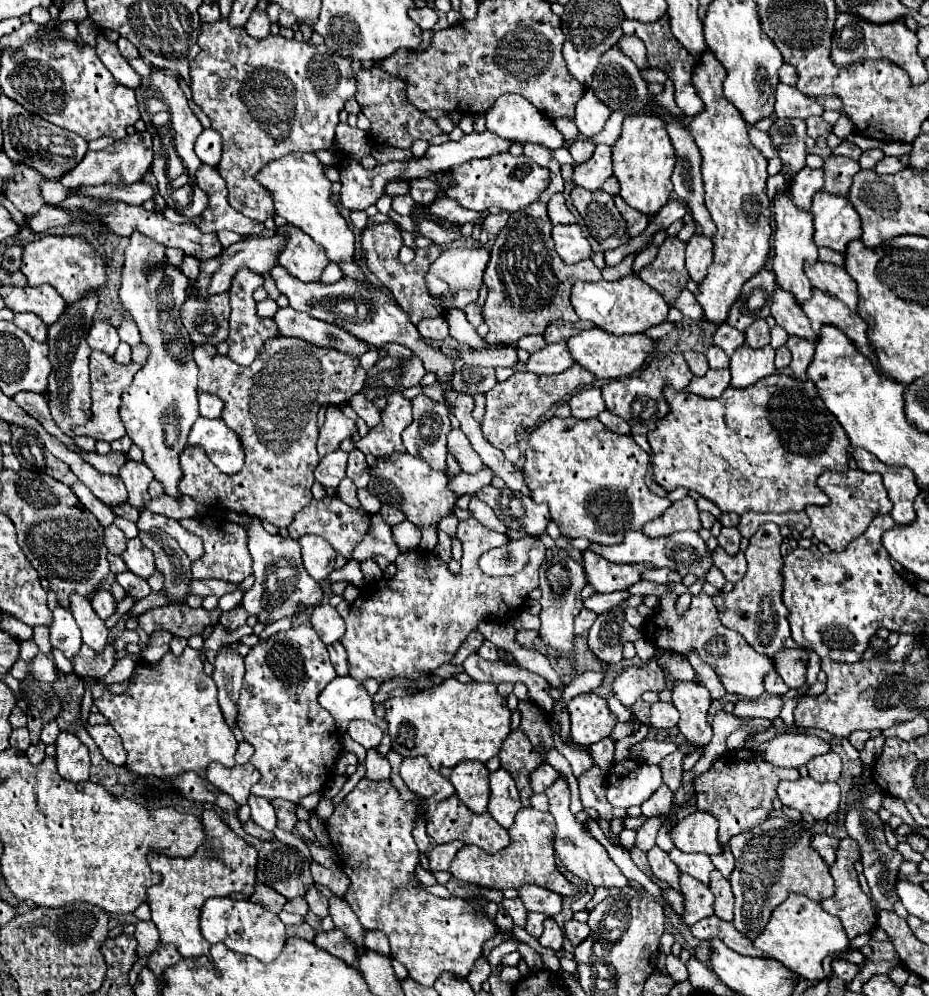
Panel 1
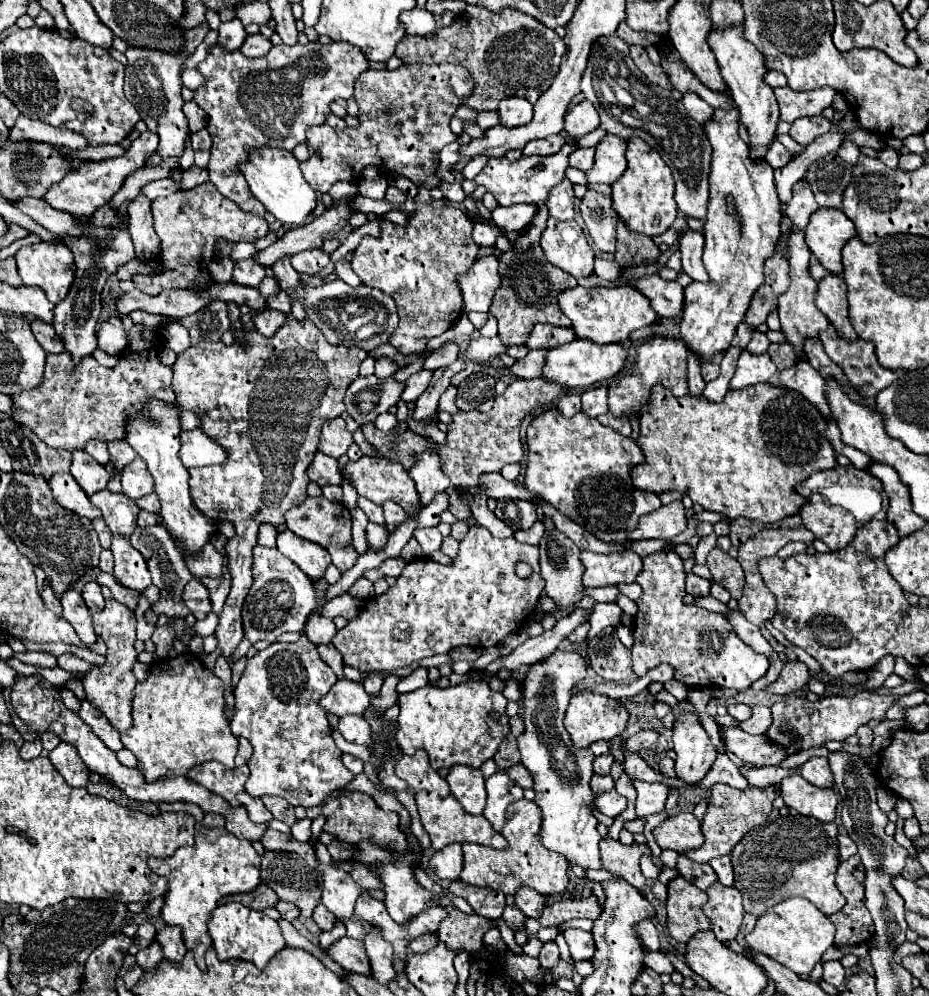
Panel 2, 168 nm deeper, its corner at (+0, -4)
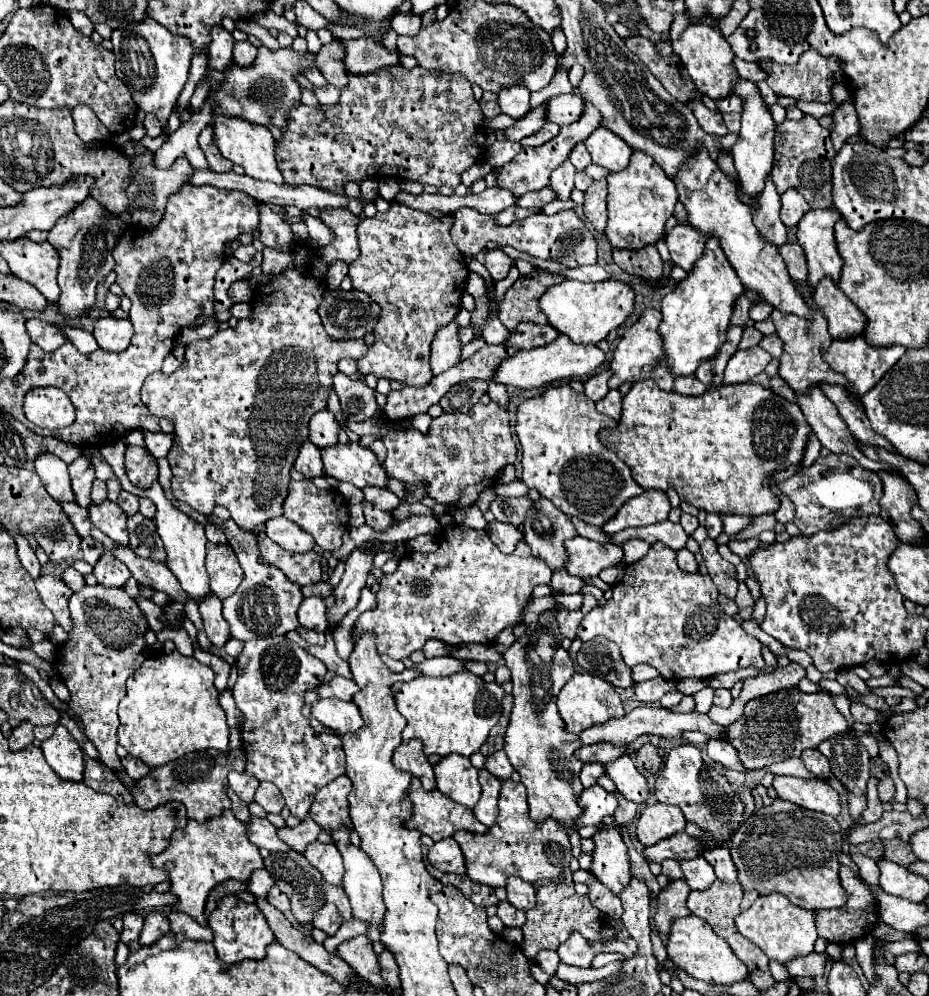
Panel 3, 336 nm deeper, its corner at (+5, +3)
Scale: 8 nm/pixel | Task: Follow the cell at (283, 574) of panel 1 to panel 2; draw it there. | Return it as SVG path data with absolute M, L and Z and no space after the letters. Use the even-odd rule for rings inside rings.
M253 548L253 586L243 604L243 628L251 642L275 642L283 632L301 632L307 618L317 610L317 590L313 580L277 548Z

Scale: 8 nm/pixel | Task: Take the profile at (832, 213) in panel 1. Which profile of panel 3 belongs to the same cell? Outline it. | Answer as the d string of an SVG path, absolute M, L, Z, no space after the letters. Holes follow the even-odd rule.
M812 209L798 223L796 237L806 255L806 283L810 287L818 285L818 281L824 277L830 277L834 283L840 279L842 257L834 239L834 223L838 219L842 219L842 215L836 209Z

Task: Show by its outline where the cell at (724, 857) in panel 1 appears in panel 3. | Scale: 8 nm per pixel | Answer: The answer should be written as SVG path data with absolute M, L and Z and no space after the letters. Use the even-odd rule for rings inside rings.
M722 847L722 849L706 849L702 853L702 857L714 867L716 875L720 881L726 881L726 883L736 883L738 881L738 871L736 871L736 865L730 857L730 849L728 847Z

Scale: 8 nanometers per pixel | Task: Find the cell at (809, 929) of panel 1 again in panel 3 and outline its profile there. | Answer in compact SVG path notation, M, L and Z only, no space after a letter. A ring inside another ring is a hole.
M770 893L770 895L760 895L750 909L742 911L736 917L736 927L738 931L758 945L768 959L784 963L792 961L792 957L808 955L814 949L814 941L818 937L816 933L816 923L814 923L814 913L800 909L792 905L782 893Z

